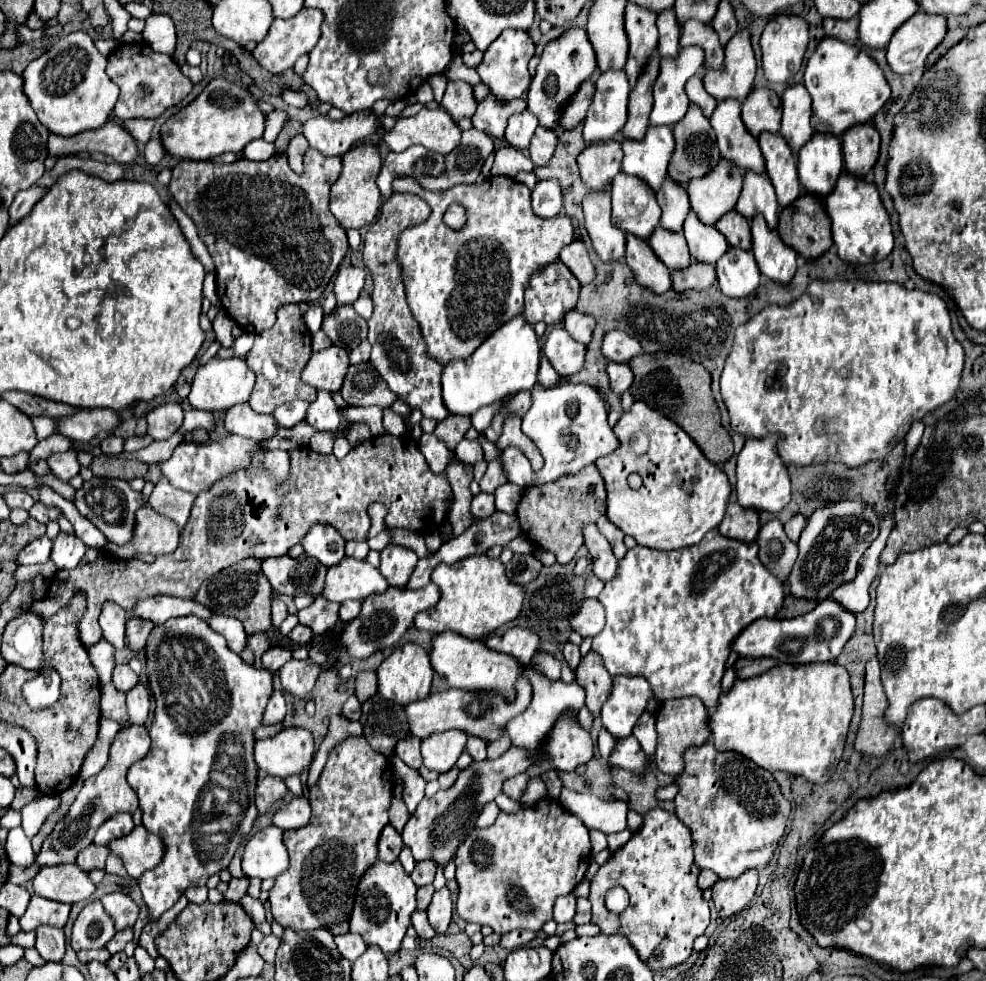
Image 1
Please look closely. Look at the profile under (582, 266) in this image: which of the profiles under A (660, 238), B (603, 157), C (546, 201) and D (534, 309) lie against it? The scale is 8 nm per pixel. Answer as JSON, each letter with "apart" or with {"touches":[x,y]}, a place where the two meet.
{"A":"apart","B":"apart","C":"apart","D":{"touches":[570,271]}}

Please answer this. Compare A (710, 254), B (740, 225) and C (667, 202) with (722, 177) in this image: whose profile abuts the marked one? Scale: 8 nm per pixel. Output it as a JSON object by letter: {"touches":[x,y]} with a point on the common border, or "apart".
{"A":{"touches":[699,218]},"B":{"touches":[723,215]},"C":{"touches":[688,197]}}

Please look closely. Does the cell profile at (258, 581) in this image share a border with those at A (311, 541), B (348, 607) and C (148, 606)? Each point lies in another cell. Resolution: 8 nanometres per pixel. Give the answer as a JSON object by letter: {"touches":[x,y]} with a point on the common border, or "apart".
{"A":"apart","B":"apart","C":{"touches":[203,605]}}

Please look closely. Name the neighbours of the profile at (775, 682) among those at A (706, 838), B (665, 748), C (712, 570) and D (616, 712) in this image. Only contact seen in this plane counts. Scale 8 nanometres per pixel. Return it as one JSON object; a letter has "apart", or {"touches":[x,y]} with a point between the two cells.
{"A":{"touches":[743,756]},"B":{"touches":[708,727]},"C":{"touches":[717,703]},"D":"apart"}

